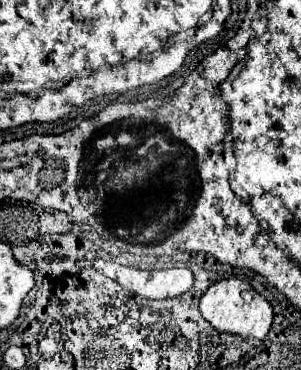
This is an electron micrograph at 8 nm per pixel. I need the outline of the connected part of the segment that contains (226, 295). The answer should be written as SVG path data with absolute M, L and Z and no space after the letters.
M241 279L215 281L203 293L203 297L199 301L199 309L205 317L205 321L209 321L217 331L235 333L241 337L255 337L259 341L265 339L265 335L271 329L271 321L273 321L273 309L269 305L269 301L263 295L259 295L247 281L241 281Z

